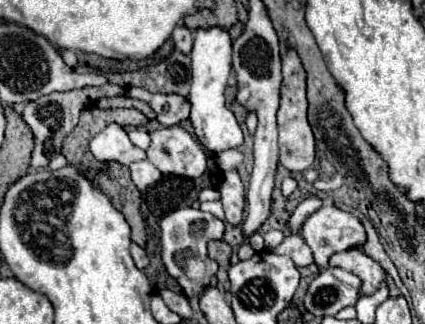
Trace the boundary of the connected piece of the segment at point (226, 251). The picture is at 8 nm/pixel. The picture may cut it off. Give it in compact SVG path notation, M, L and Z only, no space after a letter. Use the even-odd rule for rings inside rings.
M211 240L209 242L209 256L219 264L219 272L217 272L217 280L225 286L225 290L229 290L229 278L227 278L227 270L229 270L229 256L231 256L231 246L225 240Z

